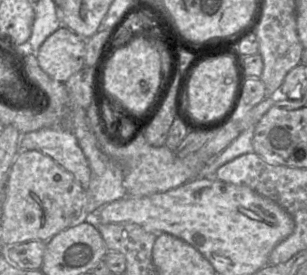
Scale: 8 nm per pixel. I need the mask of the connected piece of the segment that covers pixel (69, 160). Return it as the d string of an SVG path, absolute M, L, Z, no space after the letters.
M42 128L38 131L21 134L21 150L38 151L51 157L70 172L87 191L91 170L76 137L70 130Z

